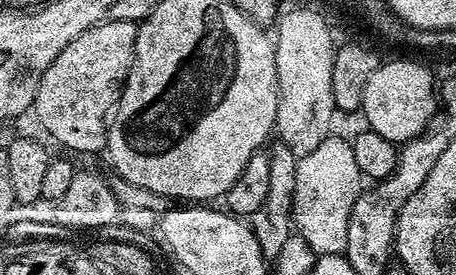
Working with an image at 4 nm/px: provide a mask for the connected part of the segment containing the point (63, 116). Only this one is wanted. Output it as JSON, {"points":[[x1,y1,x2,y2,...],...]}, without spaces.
{"points":[[105,21,81,33,44,71,40,87,34,96,33,116,38,116,40,124,46,128,50,137,55,137,66,149,74,153,102,153,106,147,108,118,122,96,122,87,130,65,134,62,134,44,138,38,138,25,132,21]]}

